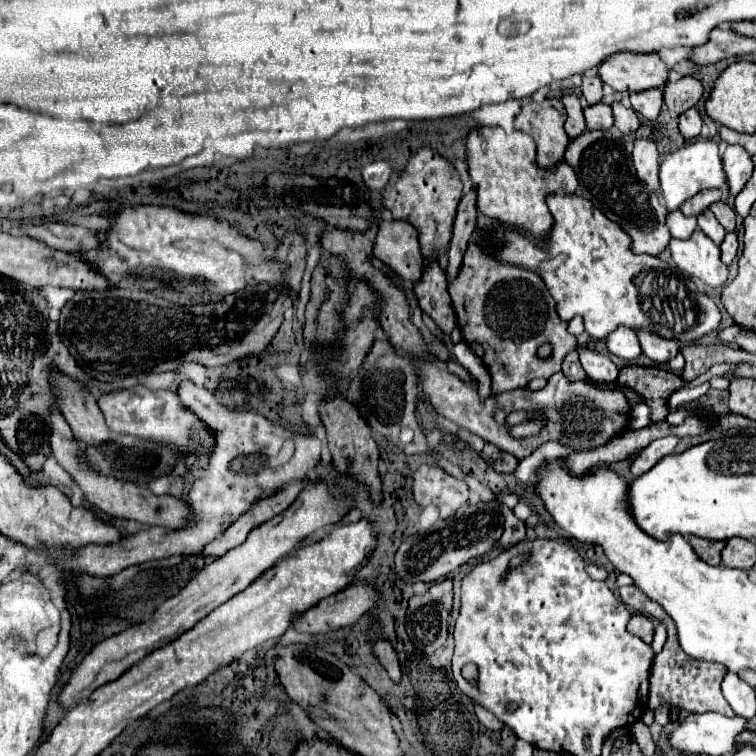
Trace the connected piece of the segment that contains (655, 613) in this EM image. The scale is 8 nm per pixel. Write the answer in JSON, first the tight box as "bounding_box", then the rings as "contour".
{"bounding_box":[621,587,733,717],"contour":[[[621,587],[621,599],[625,601],[625,605],[629,605],[631,609],[651,615],[657,621],[667,625],[667,641],[663,645],[663,651],[655,657],[653,663],[653,671],[651,671],[651,687],[649,687],[649,709],[659,709],[661,705],[671,705],[671,707],[679,707],[679,709],[687,709],[689,713],[721,713],[727,717],[733,717],[733,709],[729,707],[729,703],[725,701],[723,693],[721,693],[721,681],[727,673],[727,669],[721,663],[707,663],[707,661],[697,661],[691,659],[679,645],[677,639],[677,631],[675,631],[675,623],[673,619],[663,613],[663,609],[659,605],[653,603],[653,599],[647,599],[647,595],[643,595],[637,587]]]}

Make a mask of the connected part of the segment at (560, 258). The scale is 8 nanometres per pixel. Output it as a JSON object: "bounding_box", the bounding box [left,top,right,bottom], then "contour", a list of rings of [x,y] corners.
{"bounding_box":[473,195,679,365],"contour":[[[549,195],[547,205],[553,213],[555,225],[551,229],[551,239],[543,247],[531,243],[521,231],[501,225],[495,219],[479,215],[479,227],[473,233],[473,241],[481,243],[487,253],[495,255],[503,263],[519,265],[523,269],[535,271],[543,277],[549,293],[557,301],[557,313],[561,319],[571,321],[581,315],[585,319],[585,331],[599,341],[605,341],[611,331],[625,325],[637,331],[643,353],[663,365],[679,353],[677,341],[661,339],[653,335],[653,323],[641,307],[639,289],[635,287],[635,277],[645,269],[661,267],[663,261],[653,255],[637,255],[631,251],[631,237],[611,219],[607,219],[593,203],[579,195]]]}

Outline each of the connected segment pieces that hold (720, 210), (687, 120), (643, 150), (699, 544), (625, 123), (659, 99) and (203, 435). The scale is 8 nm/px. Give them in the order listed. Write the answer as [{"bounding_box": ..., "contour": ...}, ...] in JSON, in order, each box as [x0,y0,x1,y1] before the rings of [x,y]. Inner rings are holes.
[{"bounding_box":[711,201,737,231],"contour":[[[727,201],[713,203],[713,205],[711,205],[711,211],[715,213],[715,217],[719,219],[719,223],[721,223],[727,231],[735,231],[735,227],[737,227],[737,223],[735,223],[737,213],[735,213],[735,209],[733,209]]]},{"bounding_box":[679,109,703,139],"contour":[[[689,109],[679,117],[679,131],[685,139],[697,137],[701,133],[701,127],[703,127],[703,119],[697,109]]]},{"bounding_box":[631,139,659,195],"contour":[[[637,139],[631,155],[637,177],[659,195],[659,153],[655,143],[651,139]]]},{"bounding_box":[687,537,725,565],"contour":[[[687,537],[687,541],[691,543],[697,557],[703,559],[705,563],[709,565],[721,563],[721,551],[725,547],[725,541],[709,541],[709,539],[699,539],[699,537]]]},{"bounding_box":[613,103,639,135],"contour":[[[613,103],[613,127],[619,129],[623,135],[631,135],[637,131],[639,127],[639,119],[637,119],[637,113],[631,109],[631,107],[625,107],[623,103]]]},{"bounding_box":[629,89,663,121],"contour":[[[649,89],[649,91],[641,91],[641,93],[631,93],[629,97],[631,107],[641,113],[645,119],[655,121],[661,113],[661,105],[663,105],[663,93],[661,89]]]},{"bounding_box":[97,385,211,453],"contour":[[[131,385],[125,389],[101,393],[97,399],[97,405],[105,415],[109,429],[117,433],[131,433],[131,435],[159,441],[159,443],[175,443],[179,447],[189,445],[201,453],[209,451],[211,435],[207,433],[205,423],[195,413],[191,413],[187,407],[181,405],[175,391],[167,391],[167,389],[151,391],[143,385]]]}]

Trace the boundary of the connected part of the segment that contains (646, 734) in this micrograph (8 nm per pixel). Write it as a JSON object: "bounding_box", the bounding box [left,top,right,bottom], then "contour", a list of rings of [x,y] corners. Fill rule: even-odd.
{"bounding_box":[631,721,655,755],"contour":[[[637,721],[631,729],[633,729],[631,733],[633,733],[633,737],[637,739],[639,747],[643,747],[643,753],[645,753],[645,755],[653,755],[653,753],[655,753],[655,741],[653,741],[653,737],[651,737],[649,727],[647,727],[643,721]]]}

